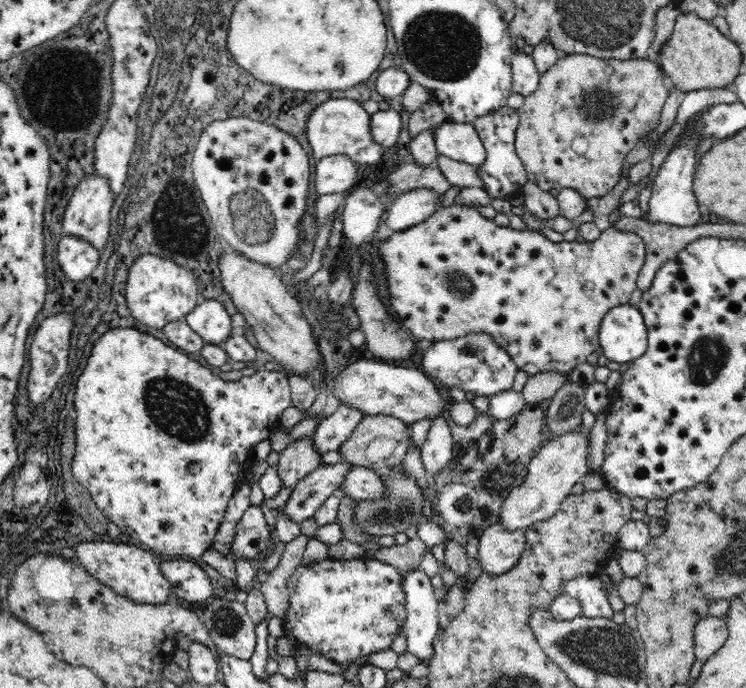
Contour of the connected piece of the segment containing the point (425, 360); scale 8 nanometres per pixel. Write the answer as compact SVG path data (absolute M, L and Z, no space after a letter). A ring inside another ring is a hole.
M466 334L454 340L432 342L430 348L420 356L420 362L420 370L432 376L440 386L462 388L466 394L472 392L486 398L512 390L514 378L518 374L512 356L508 356L508 352L504 352L490 334Z

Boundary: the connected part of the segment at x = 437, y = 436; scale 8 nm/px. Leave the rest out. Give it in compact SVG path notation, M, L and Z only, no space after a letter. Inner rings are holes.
M436 418L432 420L428 434L426 434L426 442L420 448L422 452L422 462L424 468L428 472L428 476L434 480L434 476L448 466L448 462L454 456L454 436L452 436L452 428L444 418Z

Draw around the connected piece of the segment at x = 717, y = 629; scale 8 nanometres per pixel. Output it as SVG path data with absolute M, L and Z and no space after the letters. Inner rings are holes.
M708 616L700 620L694 628L694 640L696 640L696 660L706 664L728 640L728 624L726 618Z

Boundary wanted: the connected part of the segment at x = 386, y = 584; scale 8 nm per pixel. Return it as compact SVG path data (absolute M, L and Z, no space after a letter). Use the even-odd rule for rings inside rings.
M370 558L358 560L330 560L314 566L302 566L294 570L288 580L288 610L284 616L282 630L298 652L300 648L312 648L340 666L352 666L358 658L370 656L380 650L392 648L398 632L404 630L408 608L404 596L404 574L392 564L384 564Z

